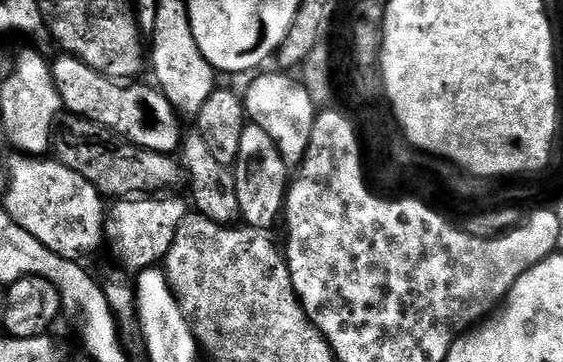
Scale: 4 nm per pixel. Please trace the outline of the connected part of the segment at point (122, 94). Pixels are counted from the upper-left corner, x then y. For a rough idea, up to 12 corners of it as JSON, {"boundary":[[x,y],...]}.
{"boundary":[[53,59],[75,118],[129,145],[173,155],[183,119],[153,85]]}

